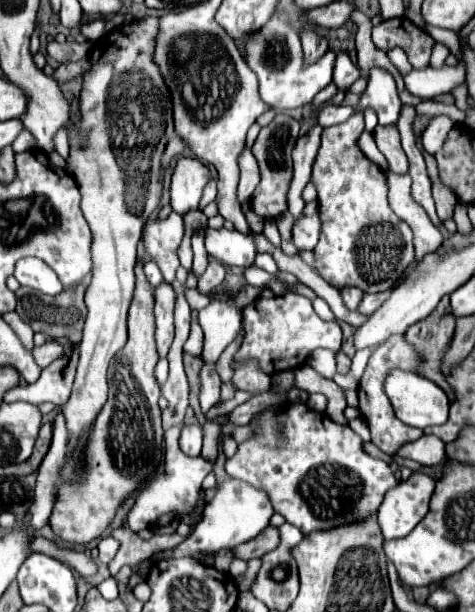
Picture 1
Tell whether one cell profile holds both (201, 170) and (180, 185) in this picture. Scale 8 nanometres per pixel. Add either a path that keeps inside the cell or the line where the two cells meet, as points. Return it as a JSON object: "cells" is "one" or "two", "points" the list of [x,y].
{"cells":"one","points":[[180,183]]}

